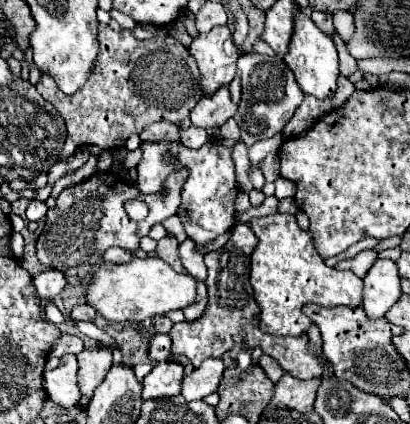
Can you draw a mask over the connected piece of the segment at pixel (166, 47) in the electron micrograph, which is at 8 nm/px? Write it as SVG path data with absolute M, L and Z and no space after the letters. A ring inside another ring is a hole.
M101 25L99 43L101 53L97 57L97 69L93 71L93 77L89 77L81 93L69 97L61 93L57 89L57 83L49 81L49 77L45 75L37 83L37 91L45 101L55 105L55 109L67 123L67 141L61 151L61 159L71 157L75 149L83 145L99 145L105 151L119 149L133 133L139 135L147 125L159 119L181 123L189 115L191 107L203 97L199 87L201 71L195 65L195 59L189 55L187 47L183 47L171 35L139 41L131 31L113 31L109 25ZM159 81L171 81L169 85L181 83L181 93L177 93L177 97L171 97L171 93L167 95L165 89L161 89Z

